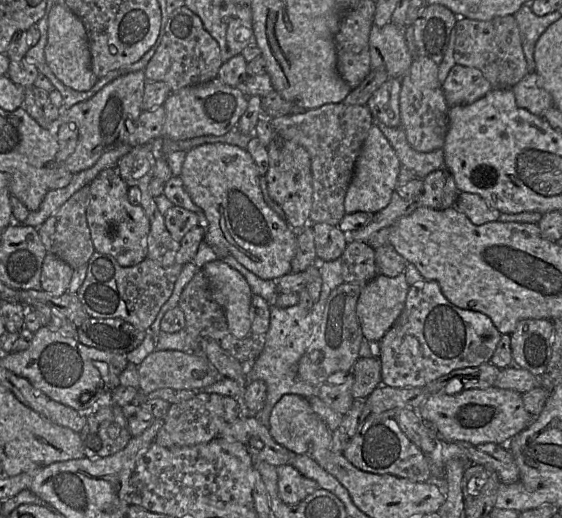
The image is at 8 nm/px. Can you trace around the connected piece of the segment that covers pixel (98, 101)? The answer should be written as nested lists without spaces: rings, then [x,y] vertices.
[[[139,70],[122,75],[106,84],[88,100],[73,105],[70,109],[61,109],[54,121],[47,121],[43,110],[37,105],[33,88],[25,88],[22,108],[43,128],[48,129],[57,138],[58,128],[66,122],[74,122],[78,127],[78,142],[75,151],[63,162],[72,173],[77,174],[95,165],[105,152],[123,144],[126,120],[135,122],[142,112],[141,102],[146,83],[145,71]]]

